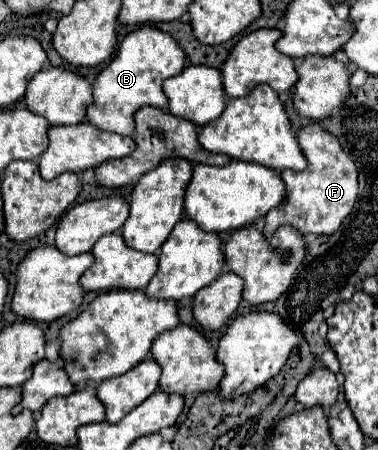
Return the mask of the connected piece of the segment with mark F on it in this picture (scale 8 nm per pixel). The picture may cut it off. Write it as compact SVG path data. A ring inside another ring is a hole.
M307 125L299 131L297 141L309 165L303 171L291 171L291 169L281 171L281 177L287 185L287 195L279 207L271 209L265 215L265 237L271 237L273 231L281 225L293 225L307 237L335 233L357 201L359 173L351 157L343 151L337 137L321 129L319 125Z

